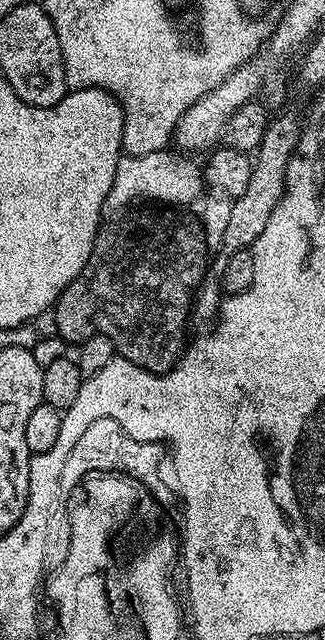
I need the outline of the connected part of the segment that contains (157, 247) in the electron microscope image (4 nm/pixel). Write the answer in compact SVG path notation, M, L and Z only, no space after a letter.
M146 217L143 221L122 221L119 225L103 224L88 255L88 263L84 263L80 275L68 283L52 306L57 336L80 343L97 333L108 335L117 356L153 373L168 372L178 364L188 345L186 324L192 321L194 295L207 276L206 256L206 237L195 218L193 221L190 217L178 217L166 222Z

